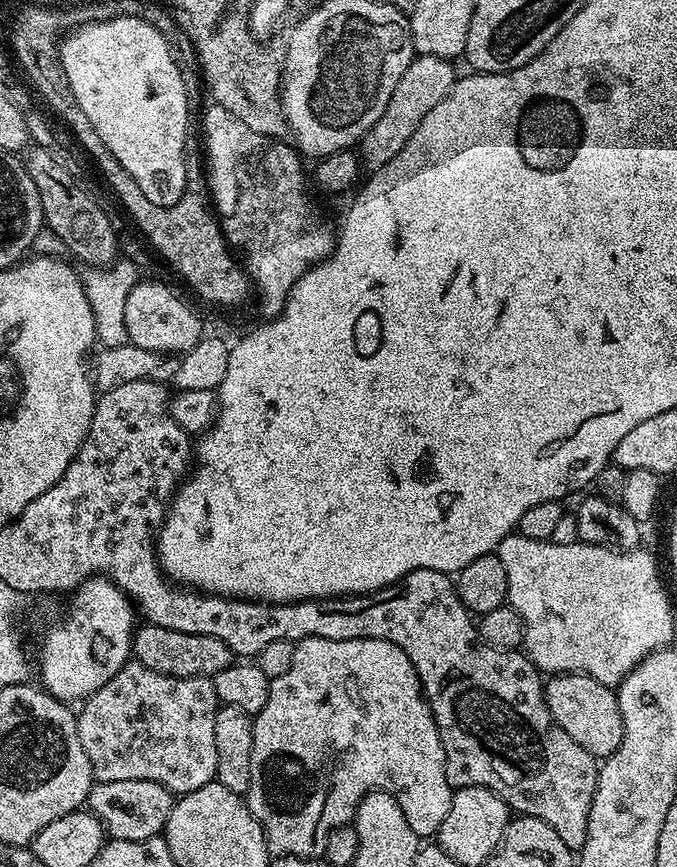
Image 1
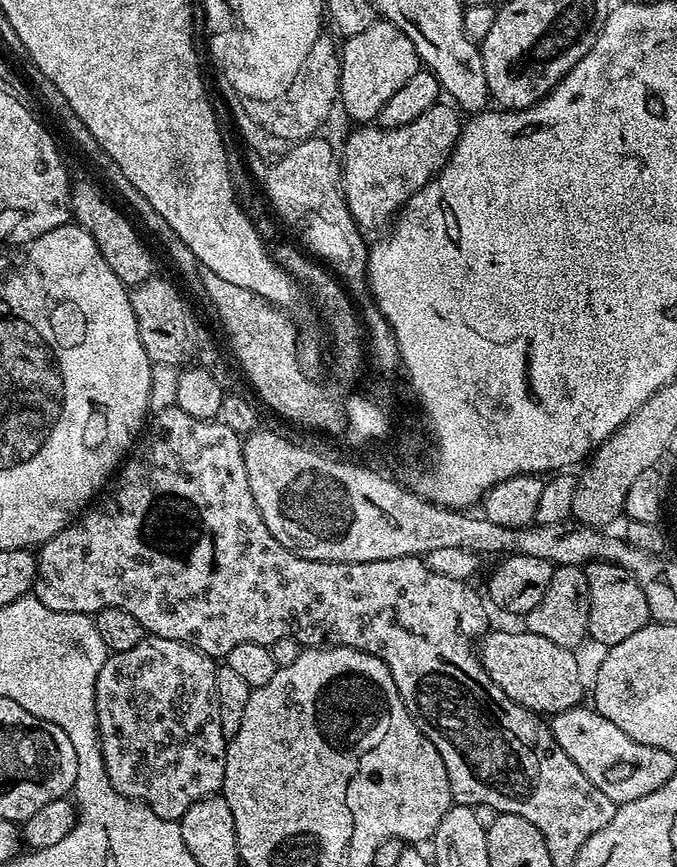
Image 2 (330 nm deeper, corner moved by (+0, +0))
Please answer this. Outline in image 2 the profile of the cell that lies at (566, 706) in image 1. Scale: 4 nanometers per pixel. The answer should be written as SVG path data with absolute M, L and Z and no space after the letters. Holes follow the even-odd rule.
M527 630L520 632L489 631L479 645L480 661L486 674L514 702L537 714L555 714L570 710L584 696L584 676L580 673L577 653L571 648L557 646L547 638Z

